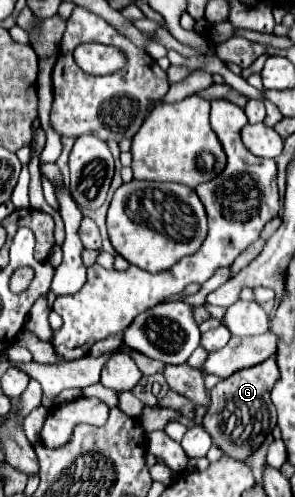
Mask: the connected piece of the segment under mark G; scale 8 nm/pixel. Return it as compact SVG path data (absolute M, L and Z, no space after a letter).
M269 357L261 365L253 365L233 373L231 377L219 381L211 389L211 405L203 417L203 429L211 435L213 443L229 457L245 463L277 425L277 411L271 405L271 389L279 381L279 367L275 357Z

